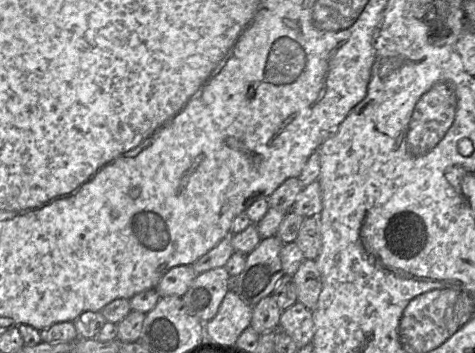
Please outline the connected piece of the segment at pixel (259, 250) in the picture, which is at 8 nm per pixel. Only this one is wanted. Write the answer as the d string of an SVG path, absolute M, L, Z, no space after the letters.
M277 236L262 239L246 257L243 271L237 276L237 285L233 291L250 307L254 307L266 296L271 295L284 275L280 259L282 241Z

